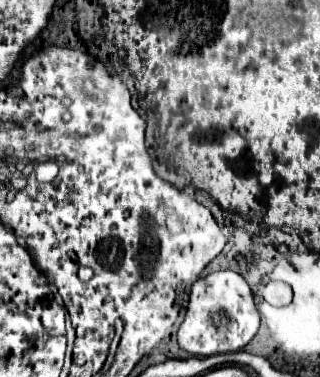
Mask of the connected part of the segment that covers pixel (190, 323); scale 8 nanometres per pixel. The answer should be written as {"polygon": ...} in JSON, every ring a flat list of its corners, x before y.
{"polygon":[[215,271,191,285,185,321,179,327,179,347,195,357,241,351,259,329,259,313,247,281,235,271]]}

